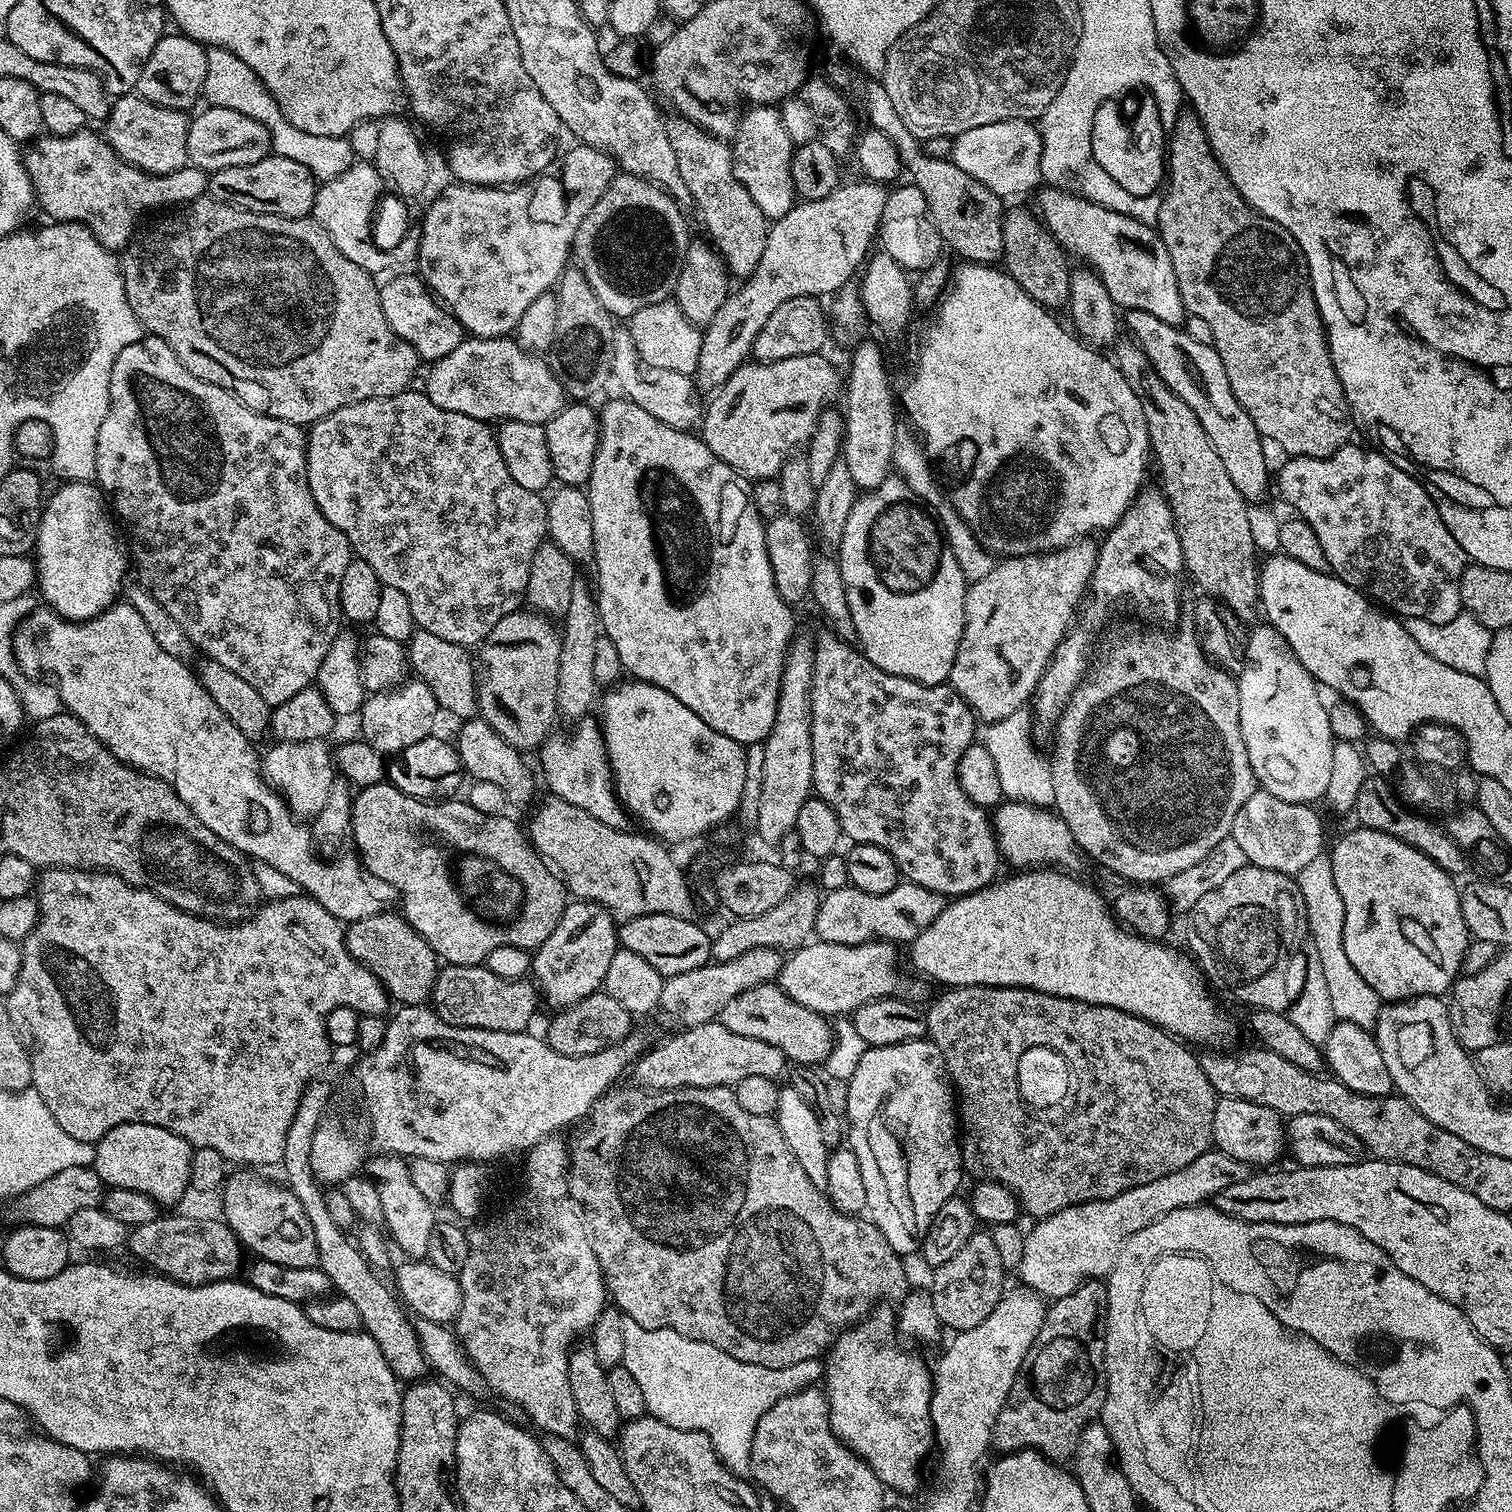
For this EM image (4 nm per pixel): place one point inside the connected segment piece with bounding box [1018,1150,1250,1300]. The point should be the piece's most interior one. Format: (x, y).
(1079, 1243)

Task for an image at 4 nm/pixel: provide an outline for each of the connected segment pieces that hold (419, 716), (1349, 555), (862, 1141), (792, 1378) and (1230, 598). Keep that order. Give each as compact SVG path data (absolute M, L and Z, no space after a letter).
M412 678L399 686L371 693L365 699L358 713L359 735L367 744L374 746L374 750L385 754L399 754L406 750L406 746L414 746L414 742L422 742L422 738L433 735L435 728L432 727L436 724L436 712L438 713L438 705L430 686L423 684L419 678Z
M1349 442L1344 447L1338 449L1334 454L1326 458L1310 458L1309 456L1294 456L1285 459L1285 464L1281 466L1280 473L1275 473L1274 484L1280 487L1280 496L1293 508L1295 515L1306 521L1310 526L1314 526L1314 534L1318 534L1318 542L1322 542L1322 550L1326 550L1326 562L1328 563L1331 575L1346 582L1350 587L1357 588L1363 592L1369 600L1385 609L1391 610L1397 617L1407 618L1413 616L1426 622L1435 624L1445 624L1454 617L1461 615L1462 605L1460 602L1460 579L1466 567L1466 557L1462 546L1450 534L1446 522L1442 522L1440 505L1434 499L1431 491L1417 477L1413 476L1407 467L1395 464L1395 459L1389 458L1383 451L1375 450L1371 452L1368 448L1359 448L1355 442Z
M927 1038L894 1046L867 1047L858 1062L858 1068L846 1081L846 1087L846 1140L862 1170L862 1186L866 1186L868 1203L867 1215L897 1254L915 1253L924 1241L934 1214L942 1210L951 1196L957 1195L956 1187L962 1177L958 1100L954 1095L954 1085L948 1079L948 1067L944 1065L938 1046L934 1046Z
M624 1316L622 1322L622 1338L626 1338L622 1363L626 1370L630 1370L630 1374L634 1374L634 1379L646 1398L647 1415L666 1422L666 1426L671 1428L706 1434L724 1467L741 1478L747 1477L750 1472L752 1439L762 1414L766 1414L766 1410L770 1410L770 1406L774 1406L782 1398L809 1387L815 1381L812 1379L815 1376L817 1379L818 1376L817 1365L810 1360L798 1362L789 1368L767 1368L750 1362L738 1362L738 1358L730 1358L730 1354L726 1354L718 1346L686 1338L669 1328L643 1328L629 1316Z
M1117 339L1114 363L1122 378L1130 382L1130 390L1142 402L1142 414L1148 427L1148 443L1154 453L1154 464L1160 467L1159 487L1174 518L1176 533L1184 551L1187 575L1211 598L1231 610L1242 622L1258 616L1258 553L1250 534L1249 501L1230 482L1222 458L1210 446L1202 422L1194 418L1194 410L1174 394L1154 370L1150 358L1135 339Z

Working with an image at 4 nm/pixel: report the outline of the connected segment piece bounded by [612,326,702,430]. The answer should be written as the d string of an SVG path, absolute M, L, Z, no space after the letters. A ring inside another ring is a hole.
M627 327L616 328L614 334L614 362L612 363L612 375L615 383L620 383L620 388L625 397L633 404L642 406L658 422L666 422L671 428L683 428L692 430L701 423L702 408L696 405L692 397L694 393L694 380L687 372L678 370L662 370L661 368L649 368L644 359L638 354L638 346L634 344L634 338L629 334Z

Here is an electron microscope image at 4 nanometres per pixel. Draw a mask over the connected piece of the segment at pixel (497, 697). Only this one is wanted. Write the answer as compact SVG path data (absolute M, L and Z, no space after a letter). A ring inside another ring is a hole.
M517 610L506 614L498 626L478 648L478 679L476 681L476 706L479 715L499 736L506 738L514 747L527 750L539 749L553 731L552 719L557 719L558 709L558 658L560 657L560 632L549 617L535 611Z

